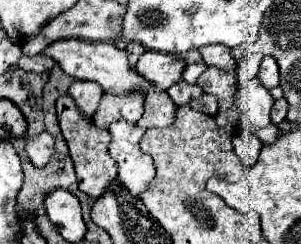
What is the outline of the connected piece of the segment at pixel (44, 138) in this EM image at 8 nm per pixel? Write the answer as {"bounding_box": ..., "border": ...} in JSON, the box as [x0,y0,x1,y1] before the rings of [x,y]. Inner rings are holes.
{"bounding_box":[27,132,53,168],"border":[[[41,132],[27,142],[27,156],[31,164],[35,164],[37,168],[43,168],[43,164],[51,160],[51,152],[53,152],[53,138],[49,132]]]}

